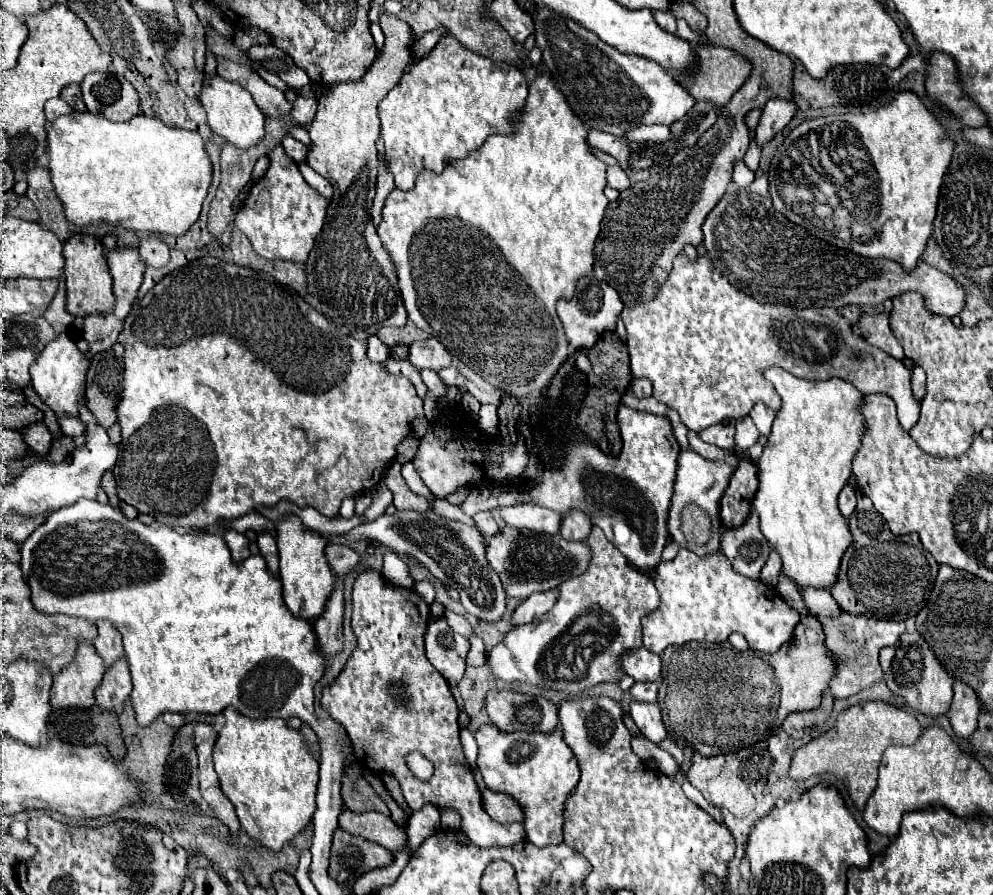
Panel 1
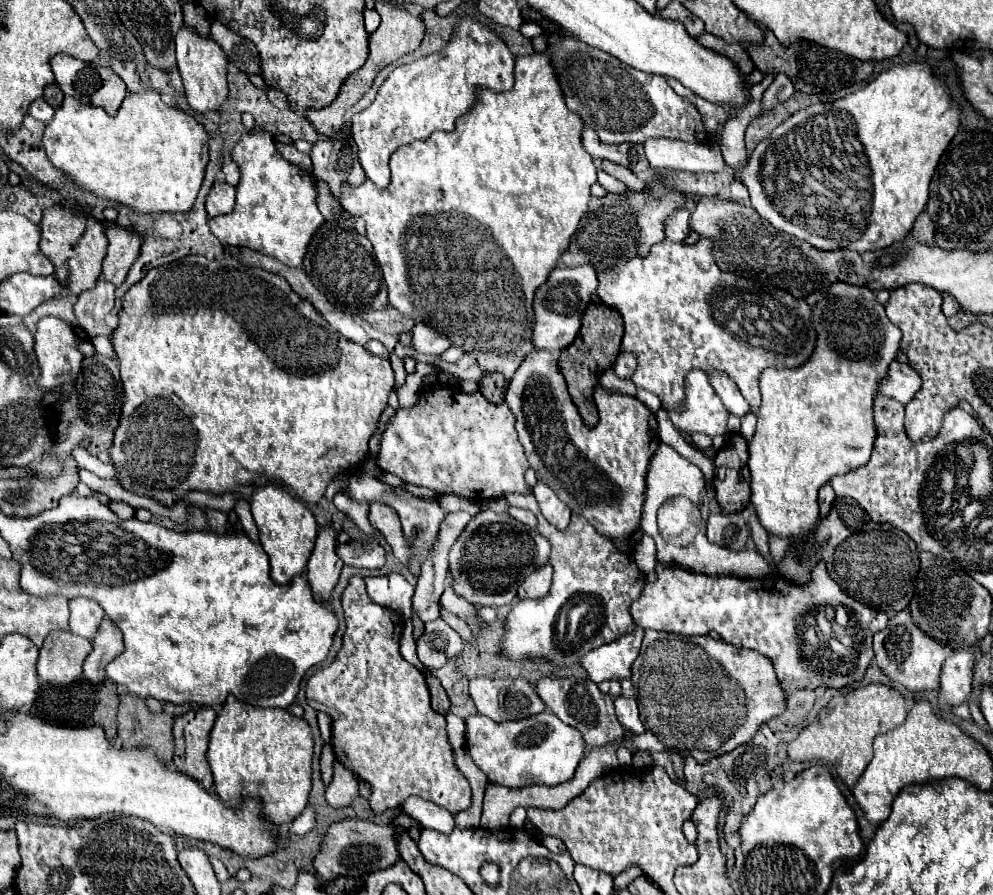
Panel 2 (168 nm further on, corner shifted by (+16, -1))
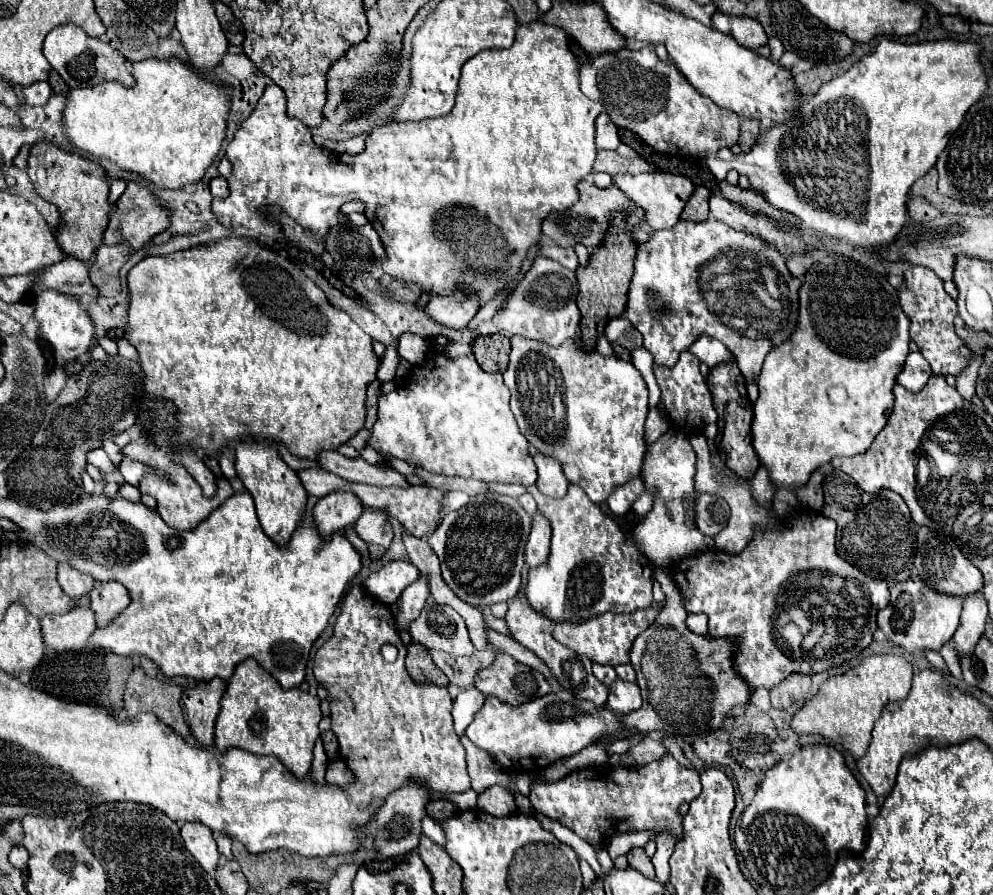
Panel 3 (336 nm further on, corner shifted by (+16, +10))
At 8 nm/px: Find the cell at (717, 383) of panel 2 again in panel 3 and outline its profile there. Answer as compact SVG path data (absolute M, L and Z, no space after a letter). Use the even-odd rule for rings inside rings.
M700 337L698 341L694 341L690 345L690 351L702 361L706 363L710 369L724 365L724 363L732 363L732 353L726 349L724 343L712 339L712 337Z

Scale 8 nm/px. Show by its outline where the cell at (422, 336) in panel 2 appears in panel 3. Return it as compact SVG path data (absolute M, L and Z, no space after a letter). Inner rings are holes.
M456 293L452 297L430 297L426 305L426 315L444 327L450 329L464 329L468 321L478 311L478 297L464 297L462 293Z

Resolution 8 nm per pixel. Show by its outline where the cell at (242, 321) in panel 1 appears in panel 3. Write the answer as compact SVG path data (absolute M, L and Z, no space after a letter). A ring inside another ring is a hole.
M226 237L212 245L192 247L186 251L176 251L162 257L146 257L128 273L128 329L126 339L138 351L138 361L144 371L142 381L142 401L136 413L136 425L144 437L164 453L172 451L194 451L206 457L220 455L228 443L244 439L262 439L282 443L294 457L318 459L320 451L330 451L354 437L366 419L366 389L376 381L376 371L380 367L380 357L374 353L372 337L368 337L344 311L332 307L324 297L322 289L314 285L300 269L288 261L286 255L266 249L244 237Z

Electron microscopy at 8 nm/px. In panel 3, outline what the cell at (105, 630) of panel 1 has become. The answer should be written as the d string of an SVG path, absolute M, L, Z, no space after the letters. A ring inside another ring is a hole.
M64 563L58 565L58 583L62 585L64 593L74 601L82 601L94 589L92 577L88 577L86 573L80 573L80 571L72 569L70 565L64 565Z

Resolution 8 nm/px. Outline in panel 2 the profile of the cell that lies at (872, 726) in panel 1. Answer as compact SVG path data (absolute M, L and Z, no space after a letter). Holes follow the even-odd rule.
M872 682L854 688L846 694L834 696L826 704L826 708L820 710L816 720L788 744L788 756L798 762L822 758L830 762L836 768L838 776L844 780L844 784L852 788L872 760L874 736L900 726L904 720L906 720L906 698L892 686Z

